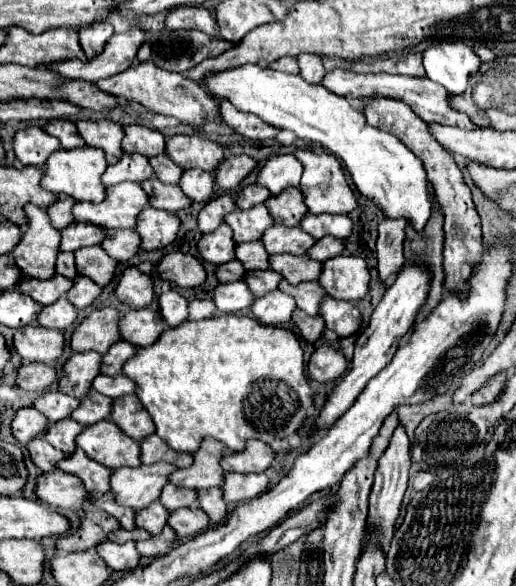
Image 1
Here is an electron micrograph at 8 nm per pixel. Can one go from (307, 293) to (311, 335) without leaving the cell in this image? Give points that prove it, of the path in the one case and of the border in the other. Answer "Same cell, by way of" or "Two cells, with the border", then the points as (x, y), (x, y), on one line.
Two cells, with the border (297, 308), (301, 309), (302, 311), (305, 311), (305, 314), (311, 315), (312, 317), (319, 316)

